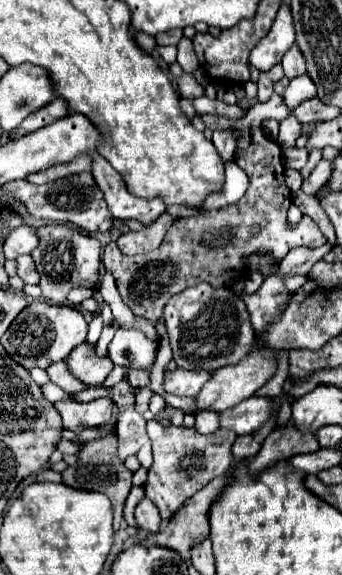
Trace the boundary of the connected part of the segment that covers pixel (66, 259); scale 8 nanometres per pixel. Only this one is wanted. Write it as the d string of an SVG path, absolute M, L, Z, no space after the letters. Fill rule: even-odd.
M46 224L36 230L40 244L32 252L32 260L40 274L40 288L42 296L48 302L64 304L66 296L74 288L94 288L100 280L100 258L102 258L102 244L100 240L82 234L76 228L68 228L64 224Z

